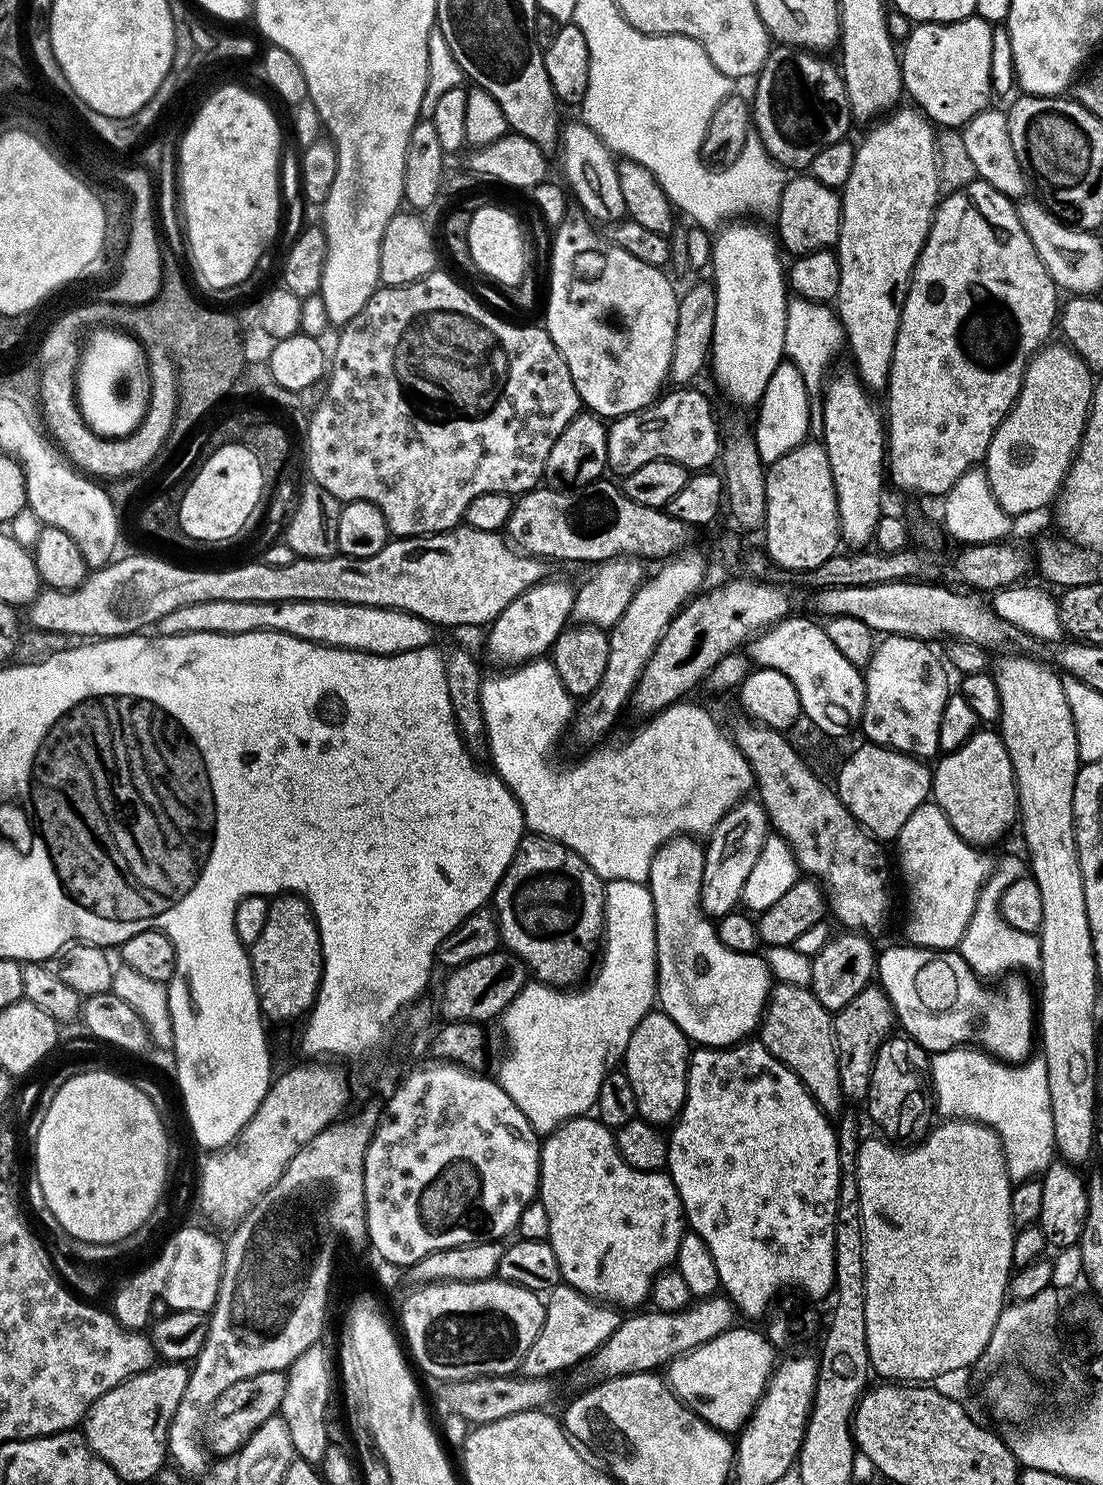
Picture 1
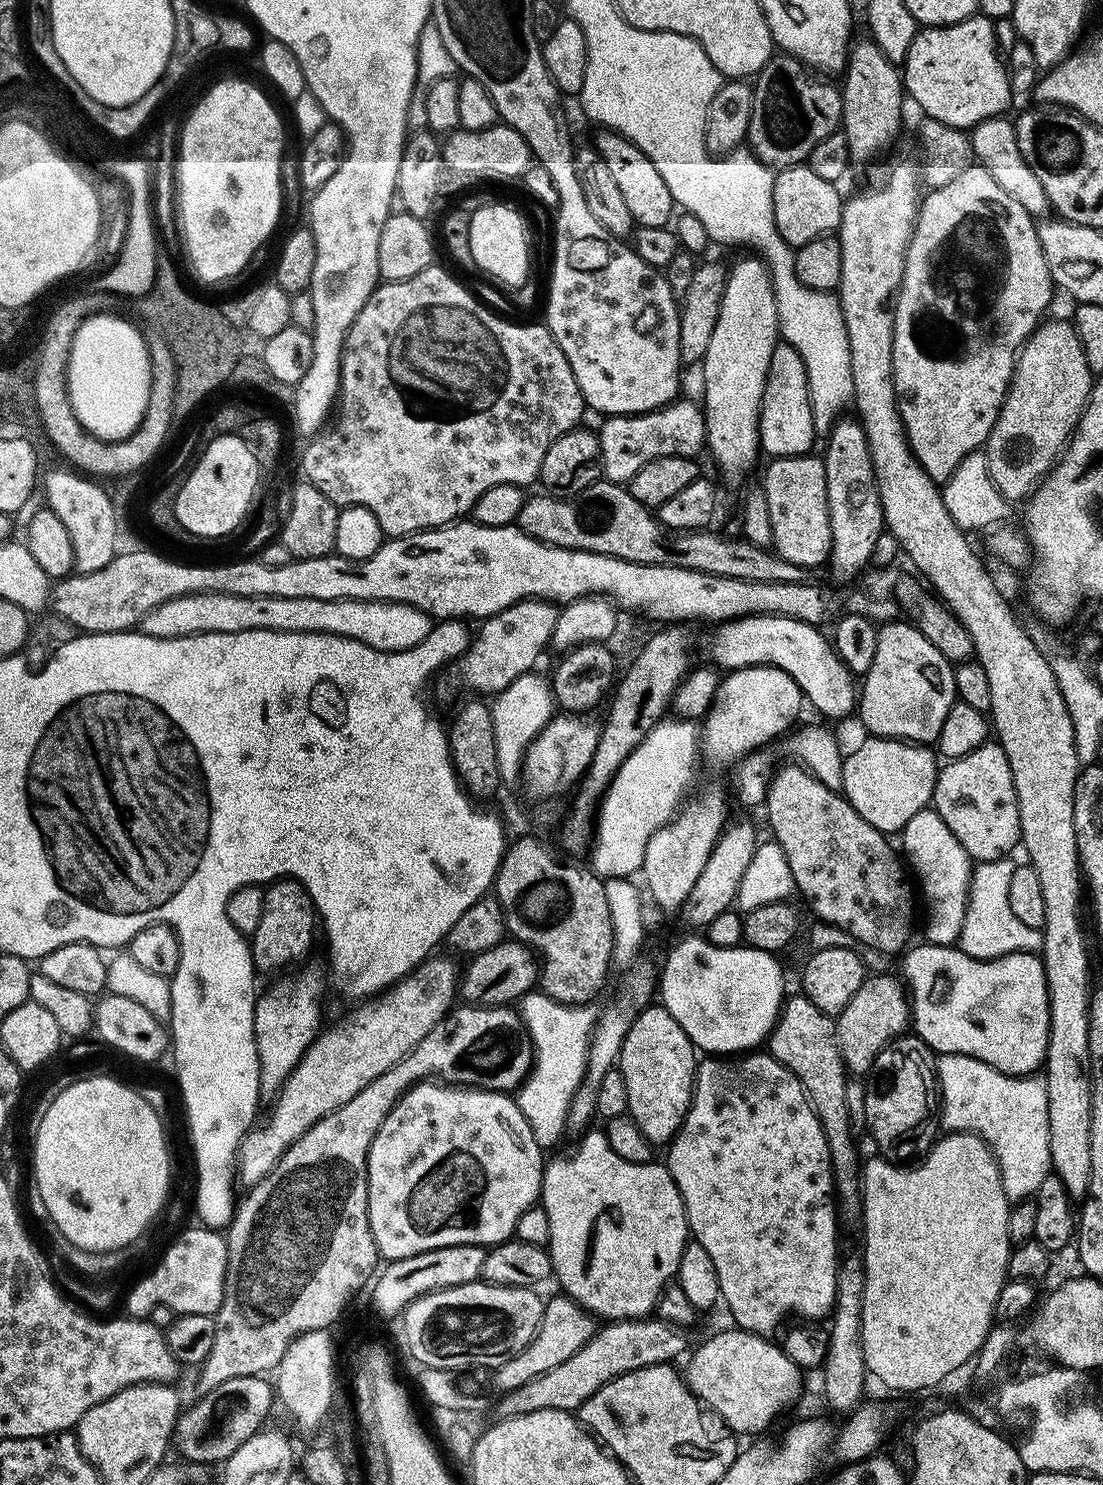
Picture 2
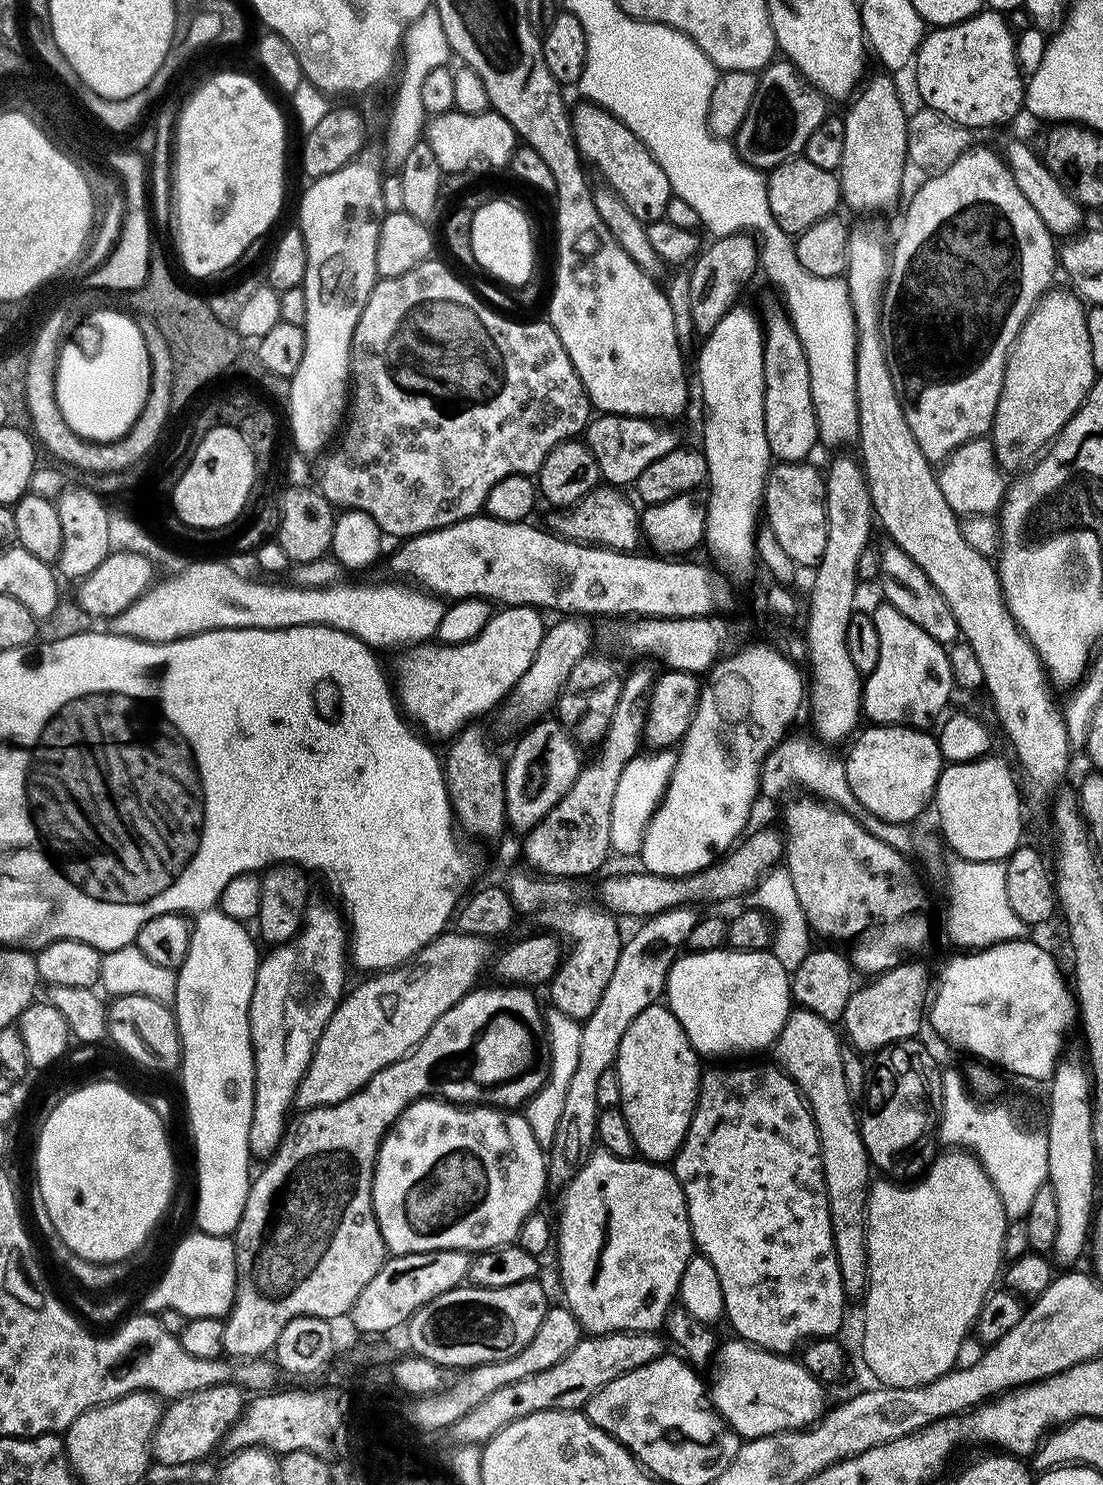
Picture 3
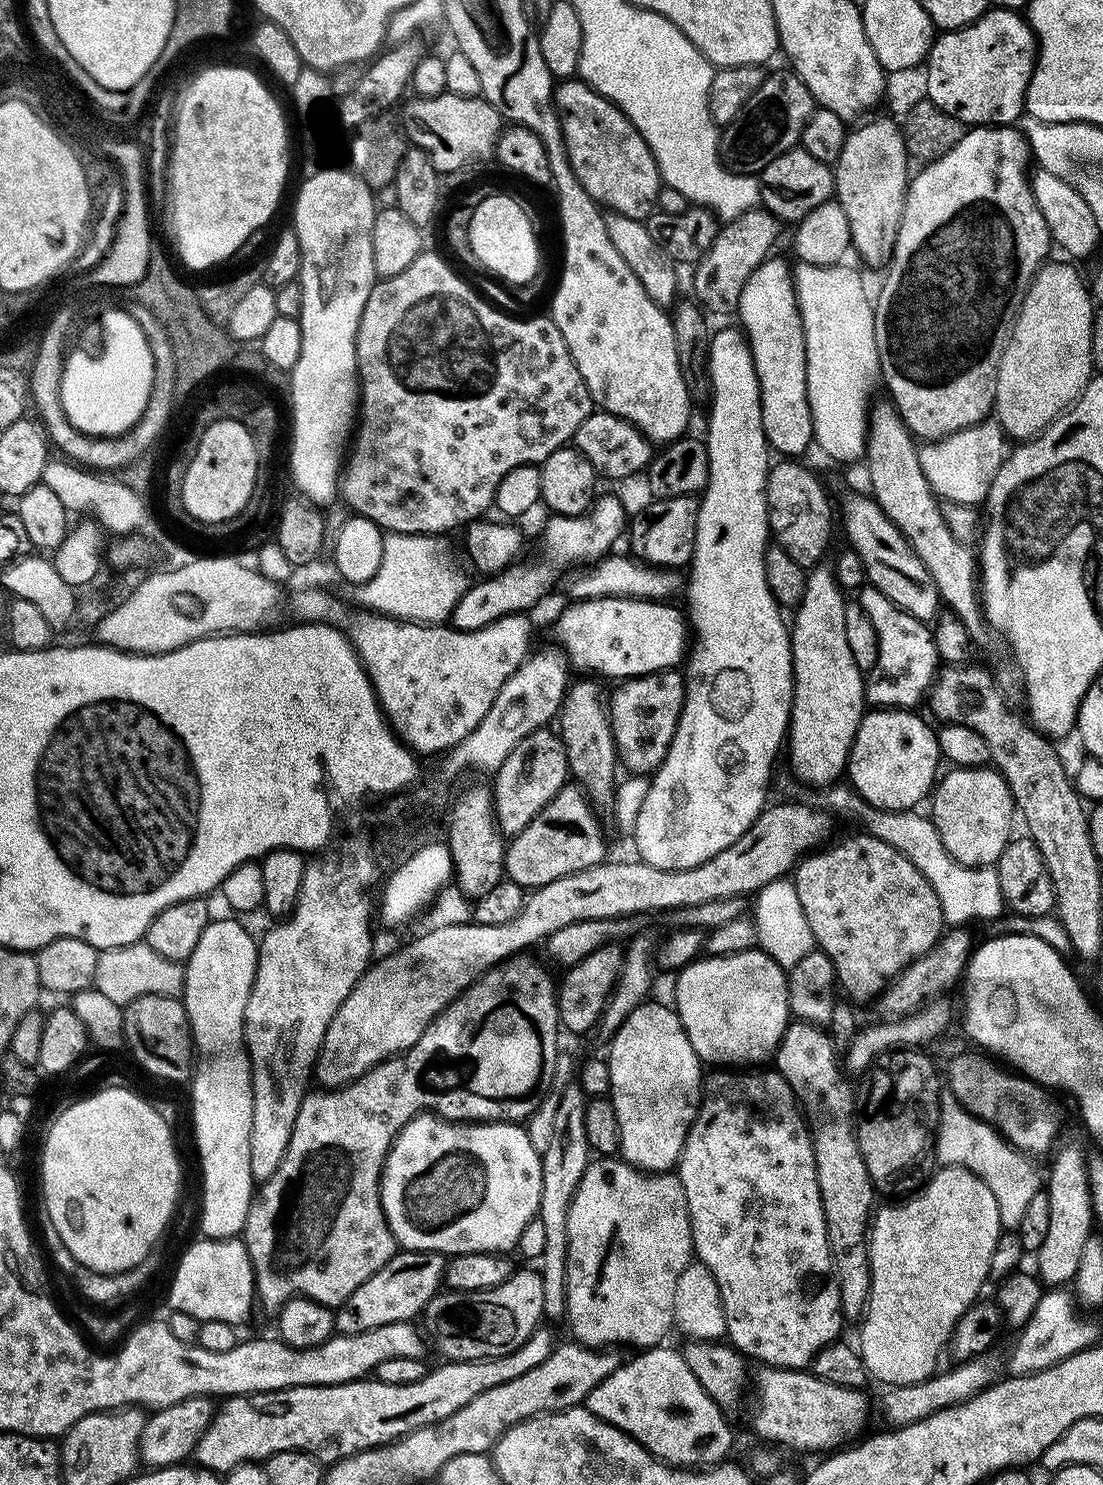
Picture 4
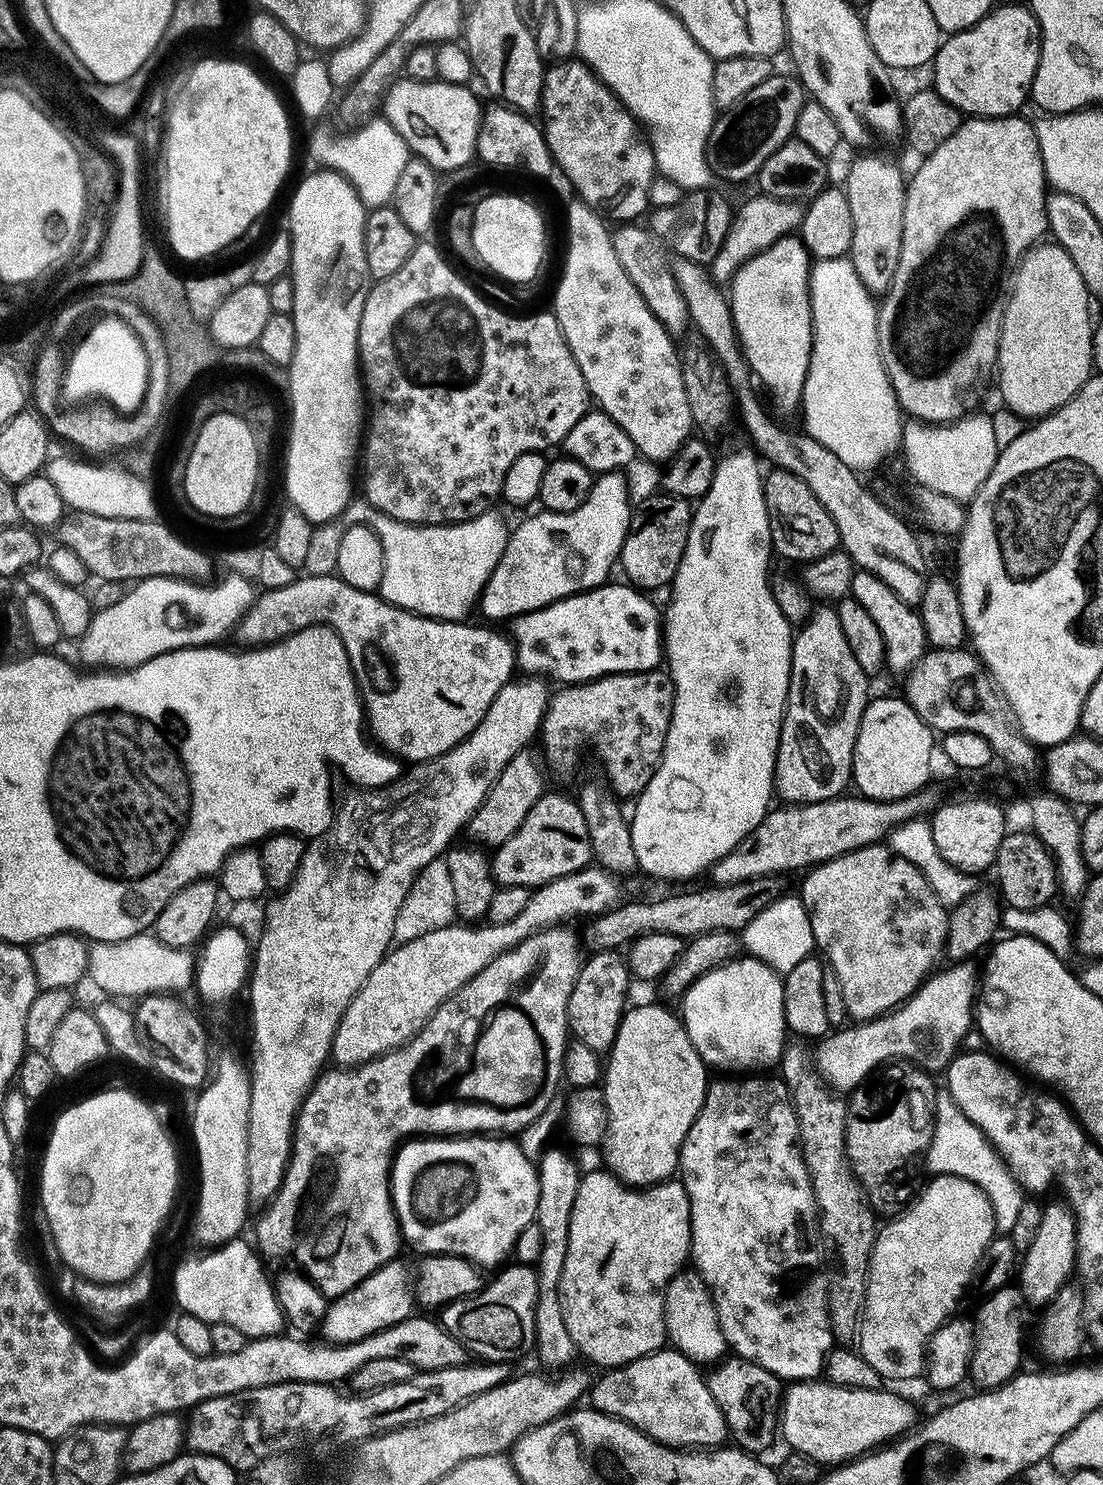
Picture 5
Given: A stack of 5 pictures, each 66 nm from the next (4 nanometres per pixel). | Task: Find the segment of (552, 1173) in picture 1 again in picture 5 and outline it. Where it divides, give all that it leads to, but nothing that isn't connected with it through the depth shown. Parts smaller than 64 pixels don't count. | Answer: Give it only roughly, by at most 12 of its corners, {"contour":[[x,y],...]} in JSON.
{"contour":[[585,1171],[570,1338],[611,1370],[665,1347],[691,1254],[679,1179]]}

